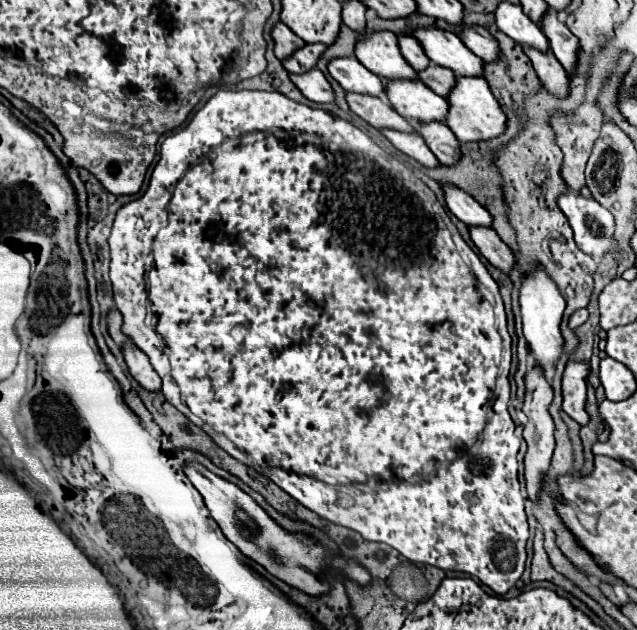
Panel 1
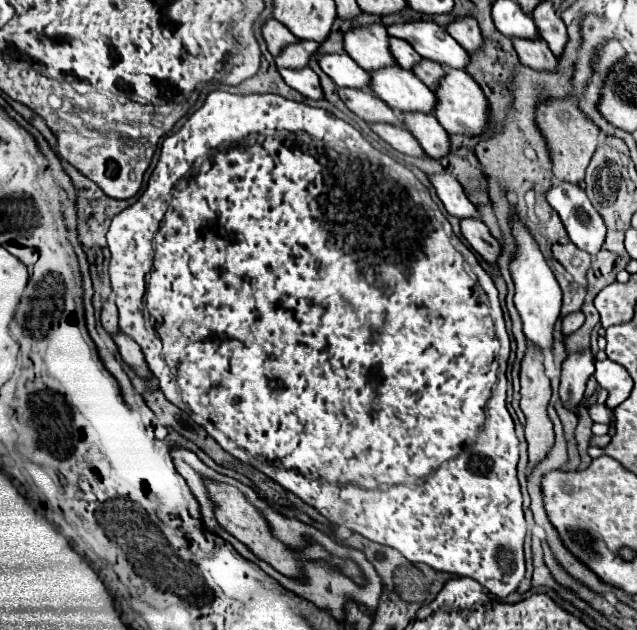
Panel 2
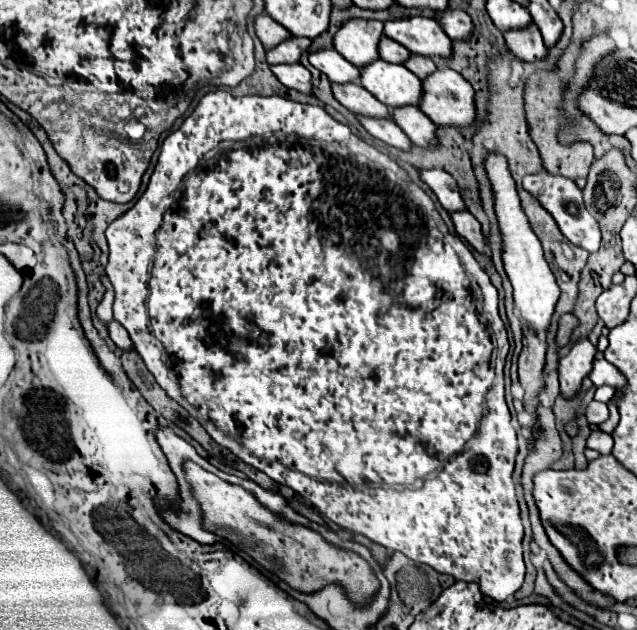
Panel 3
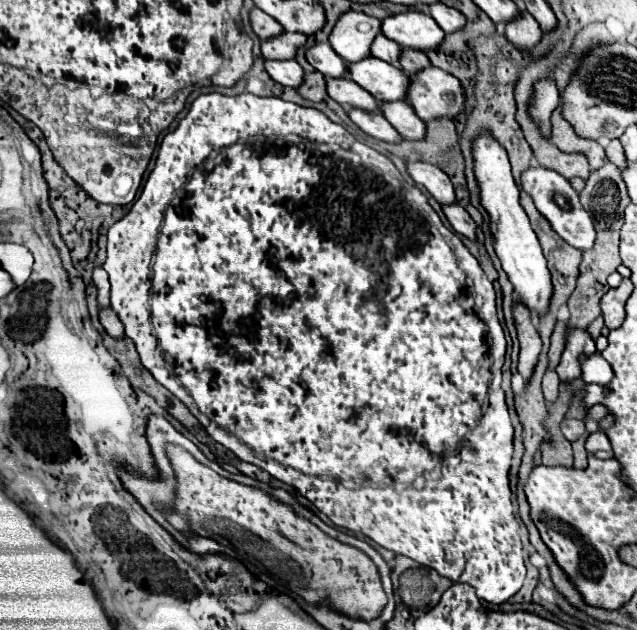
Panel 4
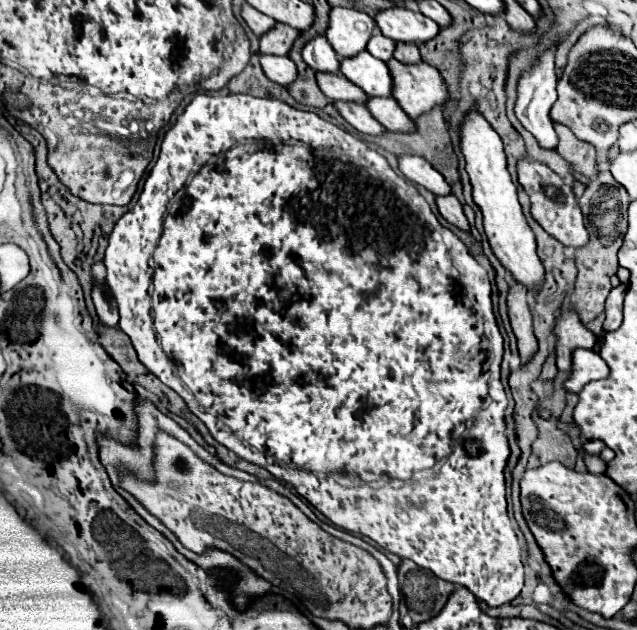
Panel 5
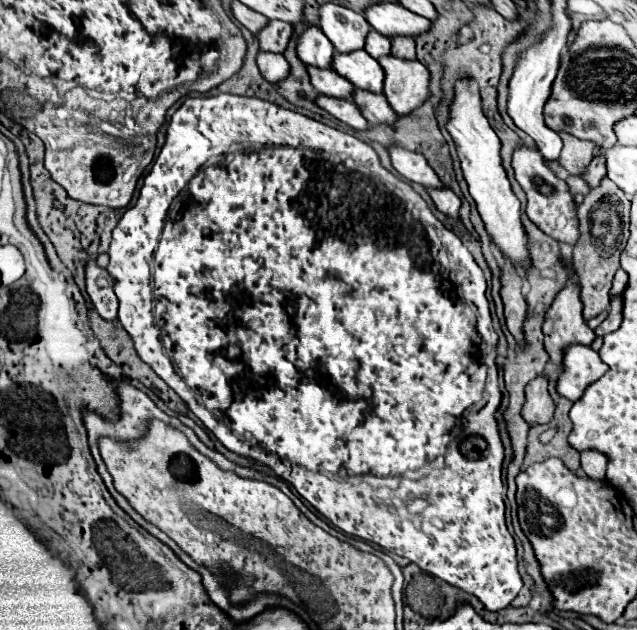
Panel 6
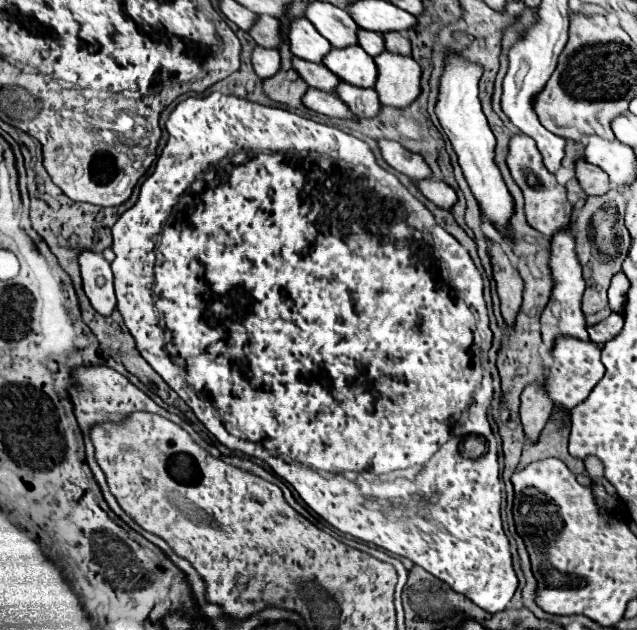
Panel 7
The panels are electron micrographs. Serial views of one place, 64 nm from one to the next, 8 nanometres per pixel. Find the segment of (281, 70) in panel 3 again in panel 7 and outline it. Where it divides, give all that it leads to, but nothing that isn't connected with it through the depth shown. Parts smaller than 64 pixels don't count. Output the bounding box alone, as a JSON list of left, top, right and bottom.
[252,46,280,78]

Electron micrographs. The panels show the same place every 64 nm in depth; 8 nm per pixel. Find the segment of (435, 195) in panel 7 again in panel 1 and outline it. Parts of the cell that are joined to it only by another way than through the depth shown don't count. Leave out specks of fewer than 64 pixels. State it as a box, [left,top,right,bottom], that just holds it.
[468,226,514,272]

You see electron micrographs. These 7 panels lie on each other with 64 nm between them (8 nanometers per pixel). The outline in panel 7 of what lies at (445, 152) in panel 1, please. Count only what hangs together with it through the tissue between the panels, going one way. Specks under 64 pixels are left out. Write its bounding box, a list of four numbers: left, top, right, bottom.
[334,82,380,118]

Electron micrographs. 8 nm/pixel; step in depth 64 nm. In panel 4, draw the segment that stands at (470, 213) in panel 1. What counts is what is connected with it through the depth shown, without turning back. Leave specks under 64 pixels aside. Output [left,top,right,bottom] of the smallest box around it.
[406,162,454,204]

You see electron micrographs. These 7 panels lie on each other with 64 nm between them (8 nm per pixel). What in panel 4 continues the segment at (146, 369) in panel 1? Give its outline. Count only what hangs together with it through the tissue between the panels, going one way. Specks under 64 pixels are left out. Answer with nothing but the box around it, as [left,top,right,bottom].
[98,308,124,338]

